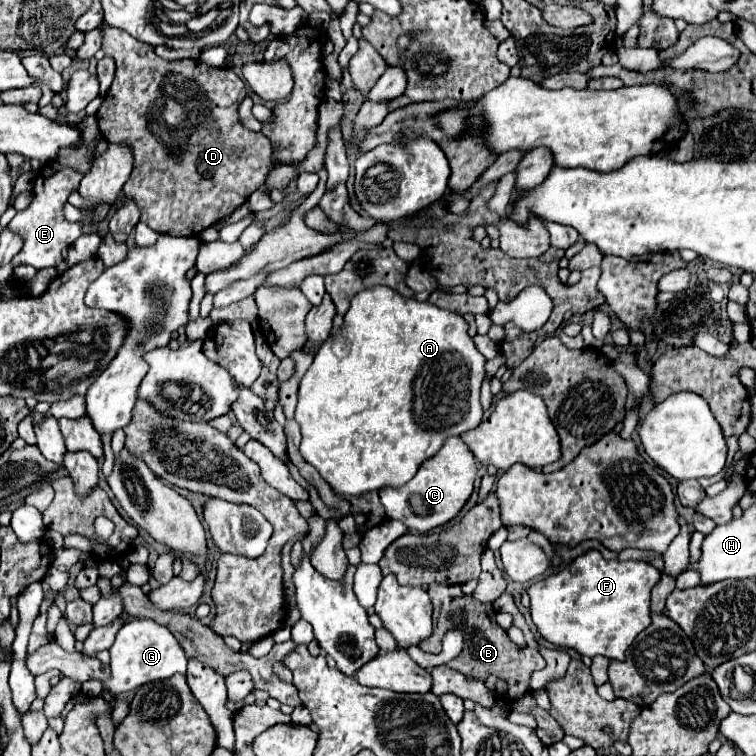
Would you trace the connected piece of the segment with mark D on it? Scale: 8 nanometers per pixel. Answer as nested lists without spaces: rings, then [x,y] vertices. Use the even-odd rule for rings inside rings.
[[[106,23],[100,25],[102,29],[102,49],[108,57],[112,57],[116,61],[116,77],[112,81],[112,87],[108,91],[108,97],[104,99],[96,121],[100,127],[100,133],[106,141],[110,143],[126,143],[132,147],[134,151],[134,171],[130,175],[130,179],[124,185],[124,195],[132,197],[138,207],[142,207],[142,223],[146,223],[150,229],[158,231],[158,233],[168,233],[172,237],[190,237],[196,233],[202,233],[204,229],[216,225],[218,221],[222,221],[226,215],[230,215],[232,211],[236,211],[242,203],[248,201],[248,197],[260,187],[264,185],[268,173],[274,169],[274,159],[272,159],[272,143],[266,135],[262,133],[254,133],[250,129],[246,129],[238,117],[238,107],[246,97],[246,85],[244,81],[228,67],[208,67],[202,61],[194,61],[194,59],[176,59],[176,61],[166,61],[162,57],[158,57],[154,53],[154,49],[150,45],[138,43],[138,39],[134,39],[132,35],[126,35],[126,31],[118,31]]]

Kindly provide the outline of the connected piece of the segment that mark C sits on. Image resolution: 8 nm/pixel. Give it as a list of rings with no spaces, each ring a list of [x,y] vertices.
[[[450,437],[446,439],[438,455],[422,463],[422,467],[418,469],[418,473],[410,483],[398,489],[382,487],[378,495],[390,519],[402,521],[410,531],[426,533],[434,527],[452,521],[460,513],[460,509],[474,491],[474,481],[476,481],[476,459],[472,451],[466,447],[466,443],[460,437]]]

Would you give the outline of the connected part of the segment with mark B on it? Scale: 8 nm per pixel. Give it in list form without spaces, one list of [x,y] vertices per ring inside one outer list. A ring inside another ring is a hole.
[[[430,585],[428,595],[430,595],[432,605],[434,605],[434,635],[430,639],[426,639],[426,643],[422,643],[420,649],[426,651],[426,653],[438,655],[442,651],[442,637],[444,637],[444,633],[454,629],[452,621],[446,617],[446,613],[454,611],[454,609],[456,611],[464,611],[466,613],[466,627],[464,627],[464,645],[466,647],[446,667],[458,669],[466,677],[474,677],[478,681],[486,681],[490,675],[500,677],[508,685],[506,693],[502,695],[502,701],[508,703],[508,711],[520,711],[522,699],[526,697],[526,701],[528,701],[528,697],[532,695],[532,687],[530,687],[532,673],[546,667],[546,661],[538,653],[538,649],[532,649],[532,647],[518,649],[518,645],[510,641],[508,633],[496,623],[494,607],[490,603],[480,603],[474,597],[464,595],[458,585]]]

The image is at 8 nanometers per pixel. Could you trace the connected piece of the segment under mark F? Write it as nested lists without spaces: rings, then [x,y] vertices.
[[[598,551],[576,557],[568,571],[548,575],[526,589],[538,633],[556,647],[574,649],[588,657],[604,655],[622,661],[636,635],[652,623],[650,589],[658,583],[660,571],[644,561],[606,561]]]

